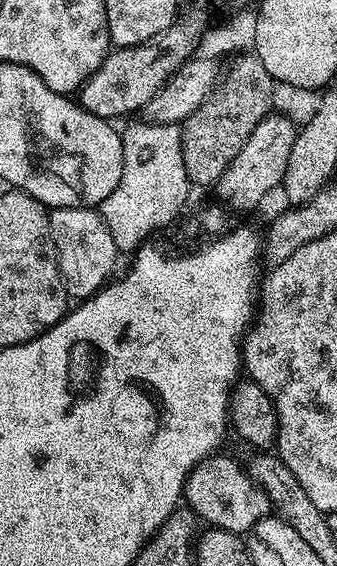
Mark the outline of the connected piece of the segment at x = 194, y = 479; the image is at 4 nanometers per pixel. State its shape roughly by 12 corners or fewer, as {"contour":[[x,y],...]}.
{"contour":[[214,452],[185,481],[188,509],[245,536],[270,500],[235,459]]}

